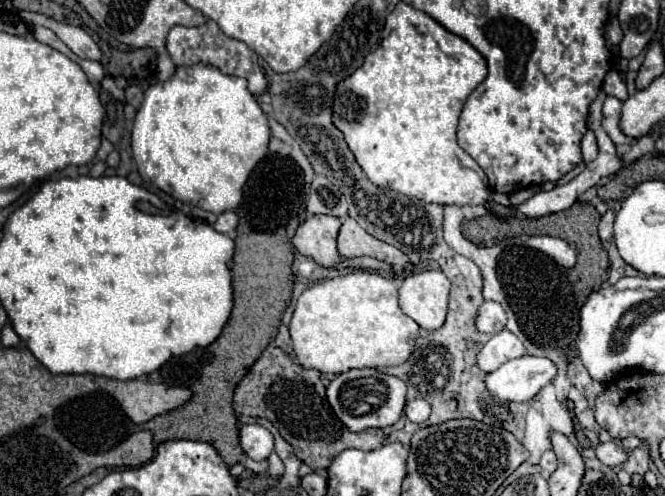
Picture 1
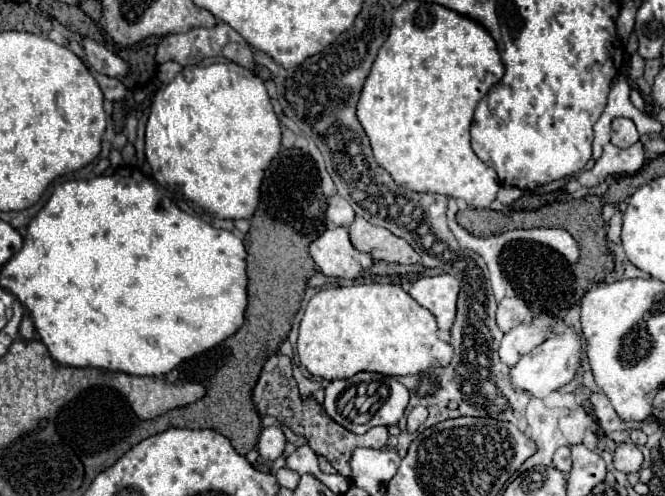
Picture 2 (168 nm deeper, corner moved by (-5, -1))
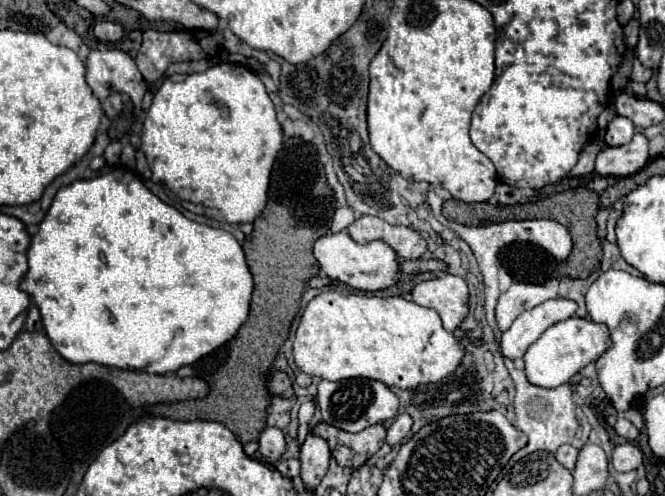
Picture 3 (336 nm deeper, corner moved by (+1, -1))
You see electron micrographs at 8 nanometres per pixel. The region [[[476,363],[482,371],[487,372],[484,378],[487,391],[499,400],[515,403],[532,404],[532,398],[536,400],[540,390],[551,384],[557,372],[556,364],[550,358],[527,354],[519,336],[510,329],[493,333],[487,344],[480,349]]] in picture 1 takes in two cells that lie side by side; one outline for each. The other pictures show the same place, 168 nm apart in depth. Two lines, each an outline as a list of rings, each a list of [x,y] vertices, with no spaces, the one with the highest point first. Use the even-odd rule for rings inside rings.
[[[504,329],[493,333],[476,357],[476,363],[484,372],[494,372],[509,360],[526,354],[526,348],[516,333]]]
[[[524,354],[505,362],[484,378],[487,391],[499,400],[532,404],[542,388],[551,384],[557,367],[546,356]]]

